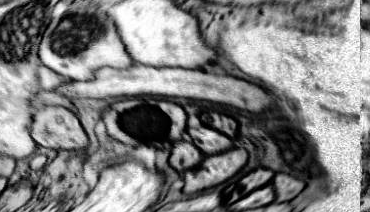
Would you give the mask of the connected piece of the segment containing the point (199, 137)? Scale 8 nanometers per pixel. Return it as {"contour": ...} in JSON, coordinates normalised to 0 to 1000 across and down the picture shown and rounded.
{"contour":[[[508,590],[508,637],[519,646],[524,684],[551,722],[551,731],[578,731],[578,722],[605,722],[611,703],[627,703],[627,656],[611,646],[605,627],[557,599],[557,590]]]}

